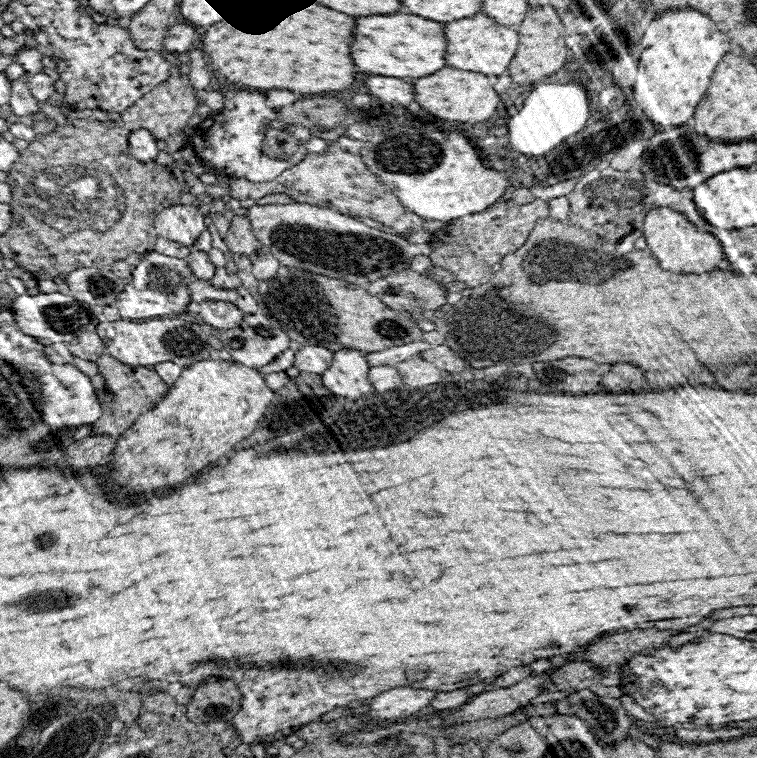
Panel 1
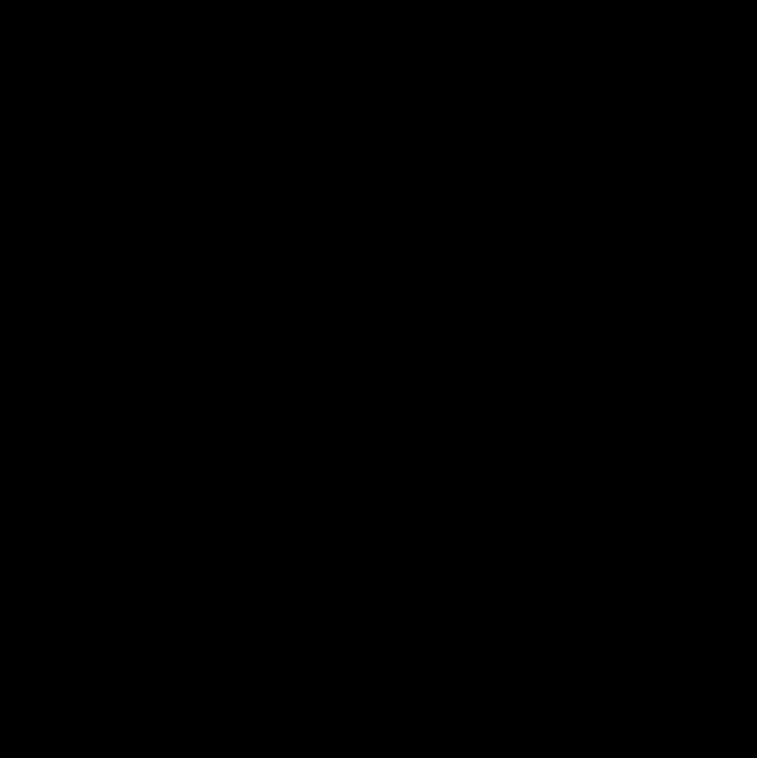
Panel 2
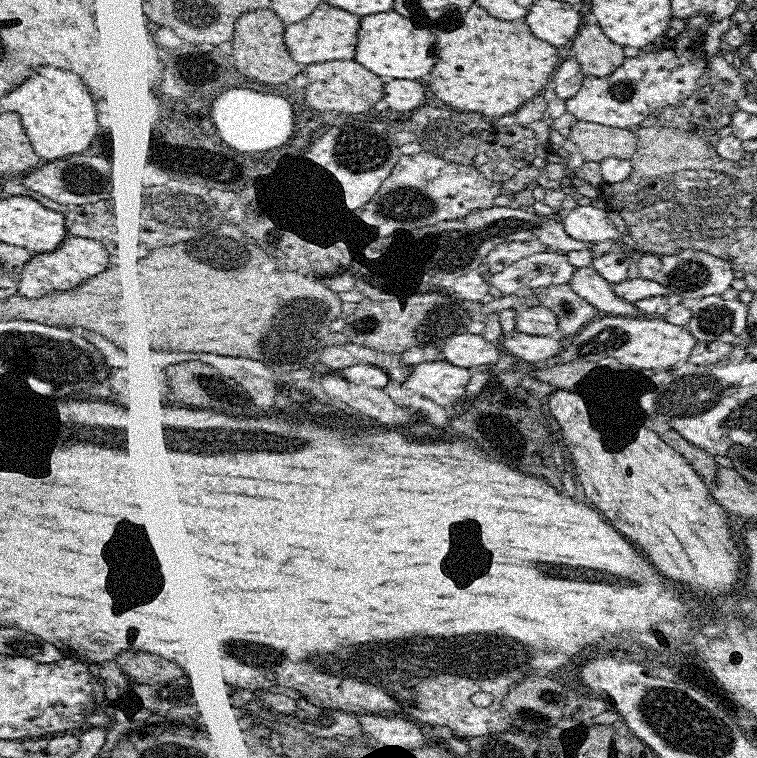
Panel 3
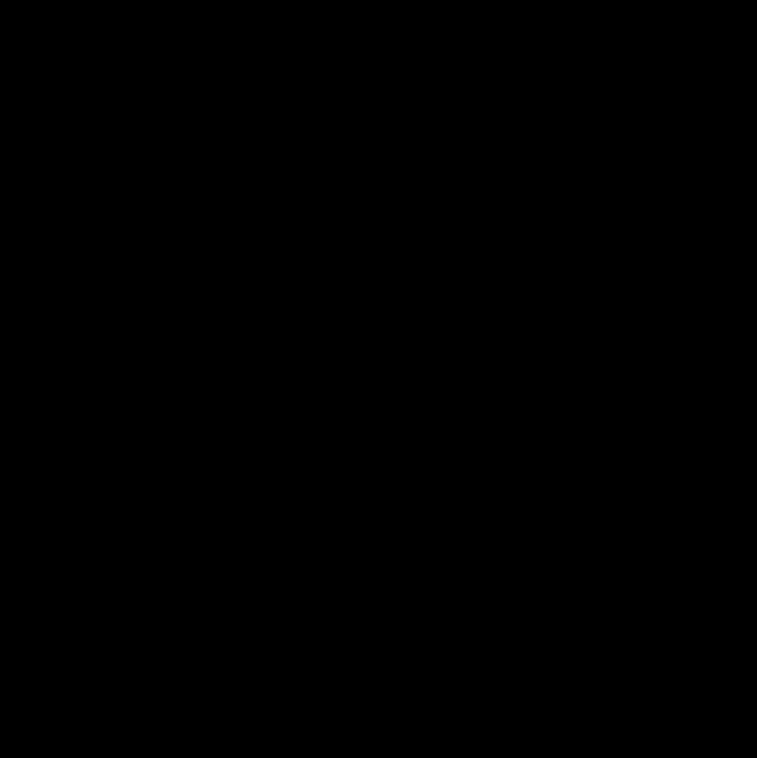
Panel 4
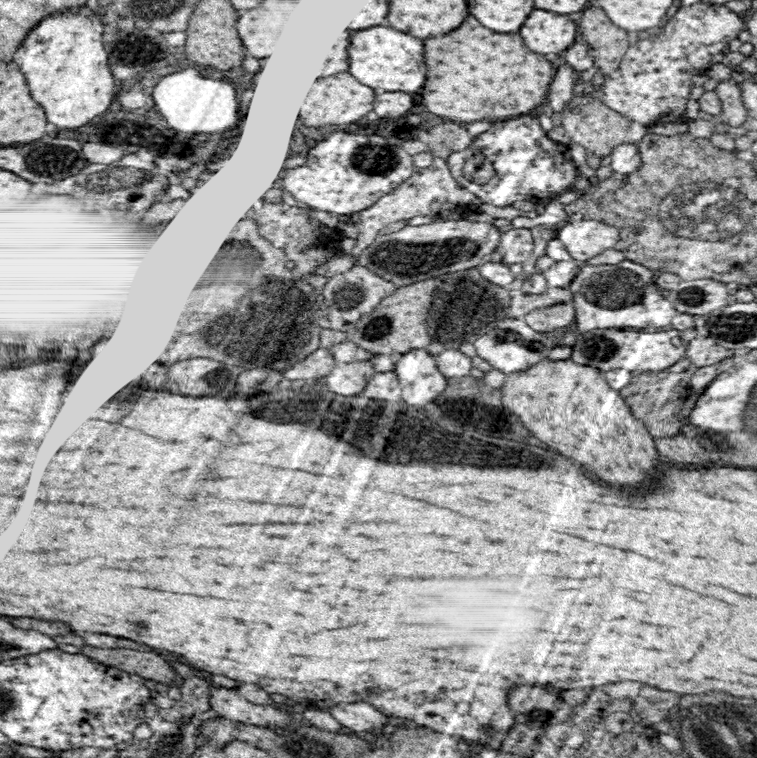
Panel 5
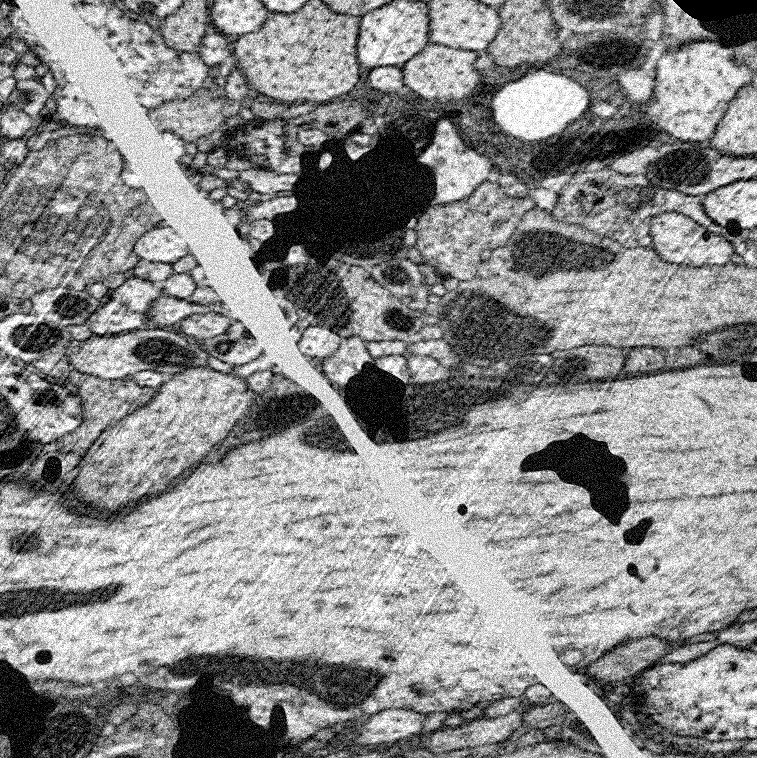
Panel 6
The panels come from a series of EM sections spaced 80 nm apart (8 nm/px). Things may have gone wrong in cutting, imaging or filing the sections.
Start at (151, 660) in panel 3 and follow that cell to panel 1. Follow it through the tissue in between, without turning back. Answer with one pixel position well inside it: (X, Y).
(615, 650)

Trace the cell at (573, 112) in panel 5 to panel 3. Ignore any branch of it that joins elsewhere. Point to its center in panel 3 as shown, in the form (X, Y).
(594, 142)

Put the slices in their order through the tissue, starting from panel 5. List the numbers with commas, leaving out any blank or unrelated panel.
5, 1, 6, 3

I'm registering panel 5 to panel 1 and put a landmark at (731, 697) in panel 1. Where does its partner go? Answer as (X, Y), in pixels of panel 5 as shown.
(40, 721)

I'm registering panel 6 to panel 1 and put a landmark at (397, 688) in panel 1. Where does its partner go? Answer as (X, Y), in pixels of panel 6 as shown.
(400, 706)

